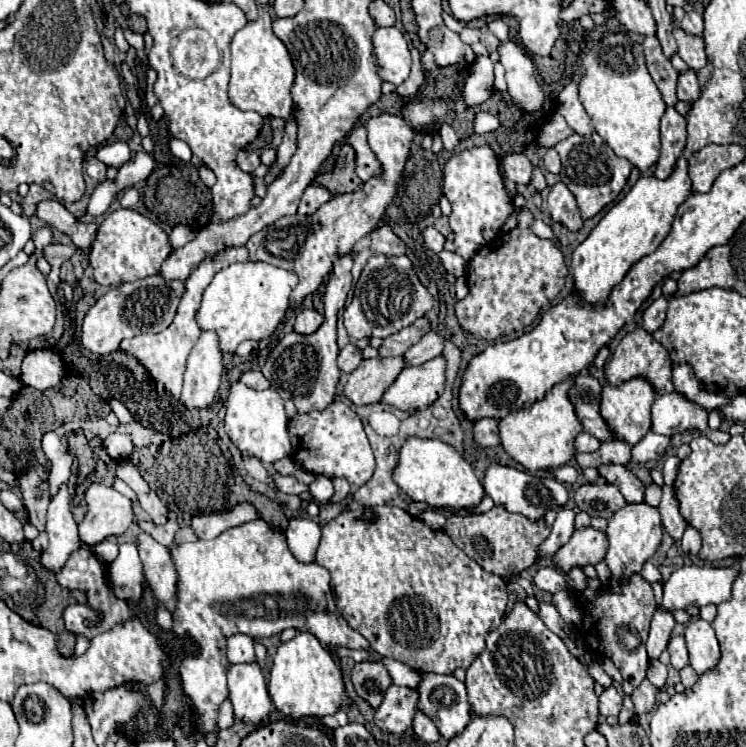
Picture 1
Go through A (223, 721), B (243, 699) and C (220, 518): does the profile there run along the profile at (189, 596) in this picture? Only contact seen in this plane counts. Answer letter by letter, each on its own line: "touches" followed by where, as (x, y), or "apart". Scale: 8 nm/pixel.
A: touches (218, 711)
B: touches (227, 680)
C: touches (229, 529)

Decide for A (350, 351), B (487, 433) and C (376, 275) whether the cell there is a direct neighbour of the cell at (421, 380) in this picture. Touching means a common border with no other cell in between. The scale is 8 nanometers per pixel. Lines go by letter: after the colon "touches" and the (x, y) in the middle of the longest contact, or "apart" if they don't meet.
A: apart
B: apart
C: apart

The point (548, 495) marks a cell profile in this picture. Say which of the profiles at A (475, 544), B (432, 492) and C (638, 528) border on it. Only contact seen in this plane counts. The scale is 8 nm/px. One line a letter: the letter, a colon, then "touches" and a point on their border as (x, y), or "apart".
A: touches (519, 513)
B: touches (483, 488)
C: apart

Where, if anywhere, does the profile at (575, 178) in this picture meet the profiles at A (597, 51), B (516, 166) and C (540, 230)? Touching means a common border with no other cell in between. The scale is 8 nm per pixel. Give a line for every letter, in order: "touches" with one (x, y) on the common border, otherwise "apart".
A: touches (613, 149)
B: apart
C: apart

